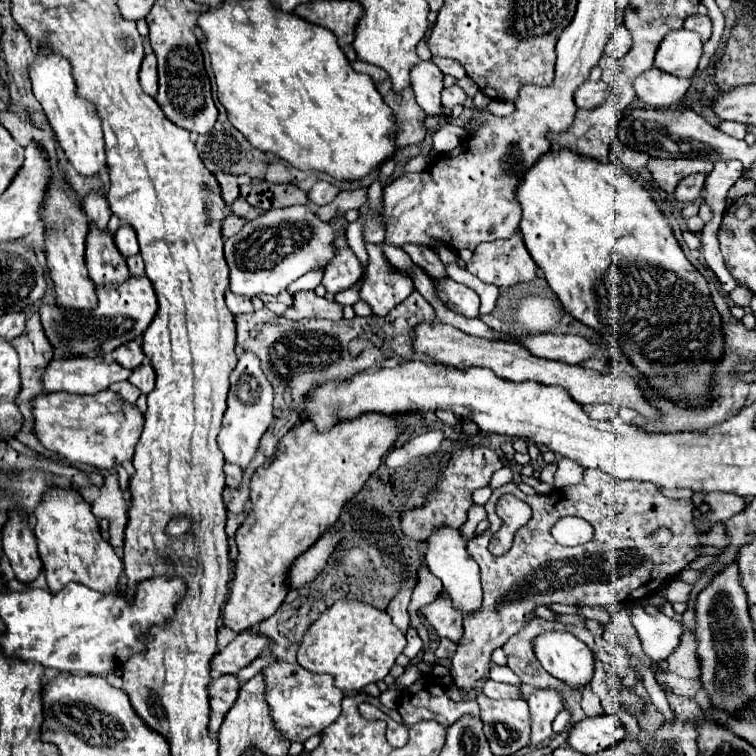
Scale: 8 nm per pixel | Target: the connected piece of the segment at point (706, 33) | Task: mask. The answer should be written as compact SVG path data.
M694 14L694 16L688 16L684 20L684 28L686 30L692 30L692 32L698 32L702 42L706 42L712 34L712 22L708 16L700 16L700 14Z

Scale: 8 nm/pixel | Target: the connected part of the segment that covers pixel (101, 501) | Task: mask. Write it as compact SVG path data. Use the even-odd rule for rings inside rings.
M108 476L106 484L102 486L100 498L92 504L92 510L98 518L110 518L110 544L120 550L124 542L124 528L128 524L126 506L122 500L122 490L118 488L118 476Z

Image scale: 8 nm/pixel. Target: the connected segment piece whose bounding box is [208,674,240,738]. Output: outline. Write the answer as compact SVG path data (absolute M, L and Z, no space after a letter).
M222 674L220 678L216 678L212 682L210 688L210 736L216 738L218 736L218 728L226 716L226 712L232 708L232 704L236 702L240 690L240 682L234 674Z

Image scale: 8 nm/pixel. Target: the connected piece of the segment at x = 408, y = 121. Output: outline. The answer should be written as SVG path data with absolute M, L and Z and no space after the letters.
M356 60L352 64L352 68L356 72L368 74L374 80L376 90L382 94L384 102L392 108L394 122L396 122L396 146L402 148L402 146L422 142L424 136L426 136L426 130L422 126L426 112L422 108L418 108L414 92L410 88L406 88L404 92L392 92L388 74L382 68L368 64L364 60Z

